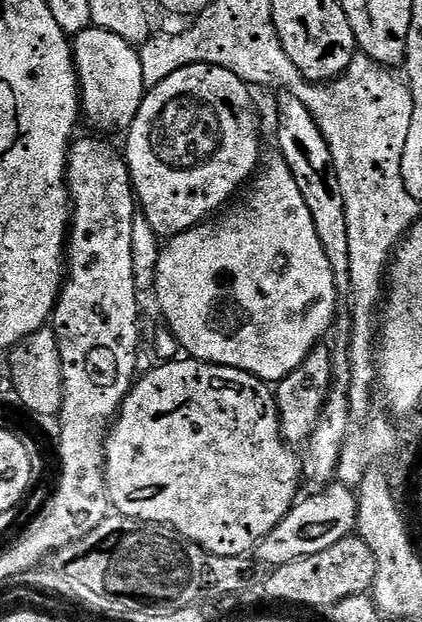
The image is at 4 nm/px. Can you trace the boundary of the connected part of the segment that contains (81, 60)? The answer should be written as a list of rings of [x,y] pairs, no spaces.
[[[89,28],[73,39],[74,64],[78,67],[78,81],[80,83],[80,110],[98,130],[129,131],[130,125],[142,107],[143,97],[148,89],[146,77],[142,71],[142,55],[131,43],[107,30]]]

